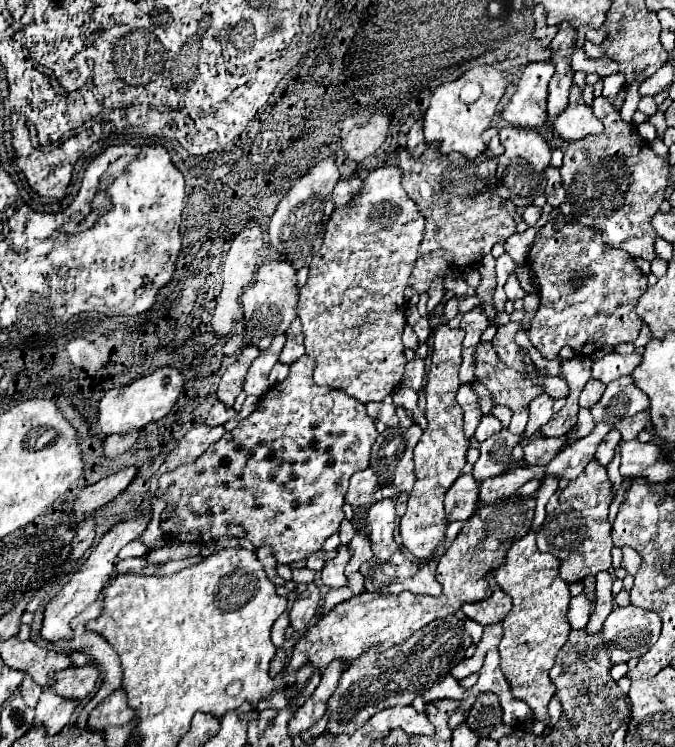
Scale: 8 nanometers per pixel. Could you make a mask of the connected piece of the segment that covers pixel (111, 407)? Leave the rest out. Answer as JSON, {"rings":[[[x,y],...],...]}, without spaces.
{"rings":[[[162,367],[162,369],[156,369],[152,375],[136,379],[134,383],[130,383],[126,387],[116,387],[116,389],[106,391],[106,395],[100,399],[98,417],[96,417],[100,435],[102,437],[128,435],[132,431],[142,429],[148,423],[162,419],[174,407],[176,399],[180,397],[182,385],[184,385],[184,377],[180,375],[178,369]]]}

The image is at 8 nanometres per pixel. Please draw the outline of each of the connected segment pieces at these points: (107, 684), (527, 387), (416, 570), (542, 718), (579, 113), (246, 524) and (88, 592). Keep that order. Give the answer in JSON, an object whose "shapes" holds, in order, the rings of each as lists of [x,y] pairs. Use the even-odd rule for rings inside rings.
{"shapes":[[[[86,631],[86,645],[82,649],[88,659],[94,663],[94,665],[100,665],[100,671],[104,671],[104,677],[100,681],[100,687],[98,691],[92,695],[92,699],[86,703],[86,707],[82,707],[80,715],[78,715],[78,721],[74,723],[74,727],[78,731],[86,729],[86,719],[88,715],[92,713],[92,709],[104,699],[108,697],[110,693],[114,693],[118,687],[120,687],[120,679],[122,679],[122,669],[120,669],[120,661],[118,661],[118,655],[114,653],[114,649],[106,643],[104,637],[100,637],[98,633],[94,631]]],[[[478,343],[476,345],[476,353],[474,353],[474,375],[478,379],[478,383],[482,383],[488,391],[490,391],[490,399],[494,401],[494,405],[504,405],[504,407],[510,407],[512,409],[512,419],[508,430],[513,434],[522,434],[522,431],[526,429],[526,423],[528,423],[528,403],[538,395],[538,393],[544,393],[542,387],[534,385],[532,381],[528,381],[522,373],[506,367],[498,353],[494,351],[492,343]]],[[[384,499],[378,503],[372,503],[366,511],[364,531],[372,543],[374,557],[366,563],[362,563],[360,571],[366,579],[366,591],[382,591],[382,593],[402,593],[412,591],[420,595],[440,595],[442,585],[436,581],[436,571],[428,565],[412,563],[404,557],[404,553],[394,543],[394,519],[396,519],[396,507],[392,499]]],[[[544,477],[544,485],[538,491],[536,511],[534,511],[534,519],[529,532],[512,543],[512,547],[506,553],[504,563],[494,571],[494,577],[498,585],[502,587],[502,591],[512,597],[512,609],[502,621],[504,637],[498,645],[500,669],[510,683],[514,699],[524,701],[532,709],[534,719],[544,725],[548,723],[546,707],[554,695],[554,685],[550,683],[548,671],[554,665],[554,657],[558,649],[564,645],[570,633],[570,623],[566,619],[570,591],[568,591],[568,583],[562,581],[558,575],[560,561],[554,555],[538,553],[535,541],[536,530],[546,518],[544,505],[554,495],[556,489],[558,489],[558,479]]],[[[576,85],[570,89],[570,103],[566,111],[554,119],[554,131],[568,143],[602,133],[602,123],[594,117],[592,109],[584,105],[582,91]]],[[[302,355],[296,363],[290,365],[290,371],[288,371],[288,377],[270,387],[264,395],[264,399],[258,403],[258,407],[238,423],[238,427],[234,427],[230,433],[224,433],[220,441],[212,443],[206,453],[202,453],[196,461],[192,463],[186,463],[186,465],[180,465],[178,469],[172,469],[172,471],[166,471],[160,481],[158,481],[158,491],[156,491],[156,497],[160,497],[166,505],[174,505],[172,513],[168,519],[162,519],[160,523],[160,529],[166,533],[166,537],[172,541],[172,543],[208,543],[212,539],[218,539],[218,537],[244,537],[248,539],[256,549],[260,547],[272,547],[272,555],[278,563],[284,563],[284,565],[290,565],[294,561],[302,561],[306,559],[308,555],[320,551],[322,547],[322,541],[328,539],[330,535],[334,535],[344,519],[344,511],[342,511],[342,505],[344,505],[344,495],[346,495],[346,489],[348,489],[348,479],[354,471],[360,471],[360,469],[366,469],[368,467],[368,461],[370,461],[370,449],[378,437],[376,433],[376,427],[374,427],[374,419],[368,417],[366,409],[364,409],[364,403],[360,403],[358,399],[338,391],[338,389],[330,389],[330,387],[320,387],[314,383],[312,379],[312,371],[314,371],[314,361],[308,357],[308,355]]],[[[140,517],[140,519],[132,519],[132,521],[122,521],[118,525],[114,525],[102,539],[100,543],[94,547],[94,551],[90,553],[90,557],[82,563],[80,571],[76,573],[70,573],[70,579],[64,583],[64,587],[58,591],[56,597],[52,597],[44,609],[44,621],[42,621],[42,629],[40,629],[40,637],[44,641],[50,641],[50,643],[56,643],[60,639],[72,639],[74,631],[70,629],[70,621],[82,613],[86,607],[90,607],[96,597],[102,593],[102,587],[108,583],[110,579],[110,573],[114,569],[114,563],[116,563],[116,555],[118,551],[134,541],[148,525],[148,517]]]]}

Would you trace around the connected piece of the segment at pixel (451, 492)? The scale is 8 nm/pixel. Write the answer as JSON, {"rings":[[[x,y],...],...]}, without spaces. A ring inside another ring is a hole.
{"rings":[[[472,473],[460,475],[446,493],[446,521],[466,521],[474,513],[474,505],[478,499],[478,483],[474,481]]]}

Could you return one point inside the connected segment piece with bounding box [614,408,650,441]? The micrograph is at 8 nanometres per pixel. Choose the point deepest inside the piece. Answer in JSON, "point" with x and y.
{"point":[629,428]}

